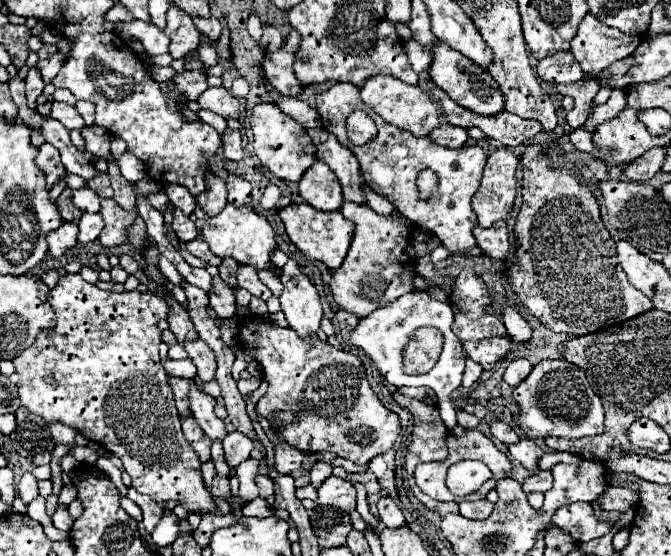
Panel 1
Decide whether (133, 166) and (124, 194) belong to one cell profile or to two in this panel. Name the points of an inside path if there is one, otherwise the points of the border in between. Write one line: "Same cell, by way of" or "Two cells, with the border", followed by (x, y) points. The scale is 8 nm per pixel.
Two cells, with the border (117, 161), (117, 164), (119, 165), (119, 168), (121, 169), (123, 176), (126, 177), (128, 181), (134, 182)

